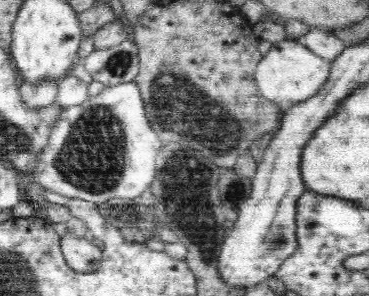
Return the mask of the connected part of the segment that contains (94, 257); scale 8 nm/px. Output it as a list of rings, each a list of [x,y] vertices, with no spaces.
[[[64,233],[60,238],[60,247],[66,263],[80,273],[92,273],[101,267],[103,250],[91,243],[91,237],[77,237]]]

